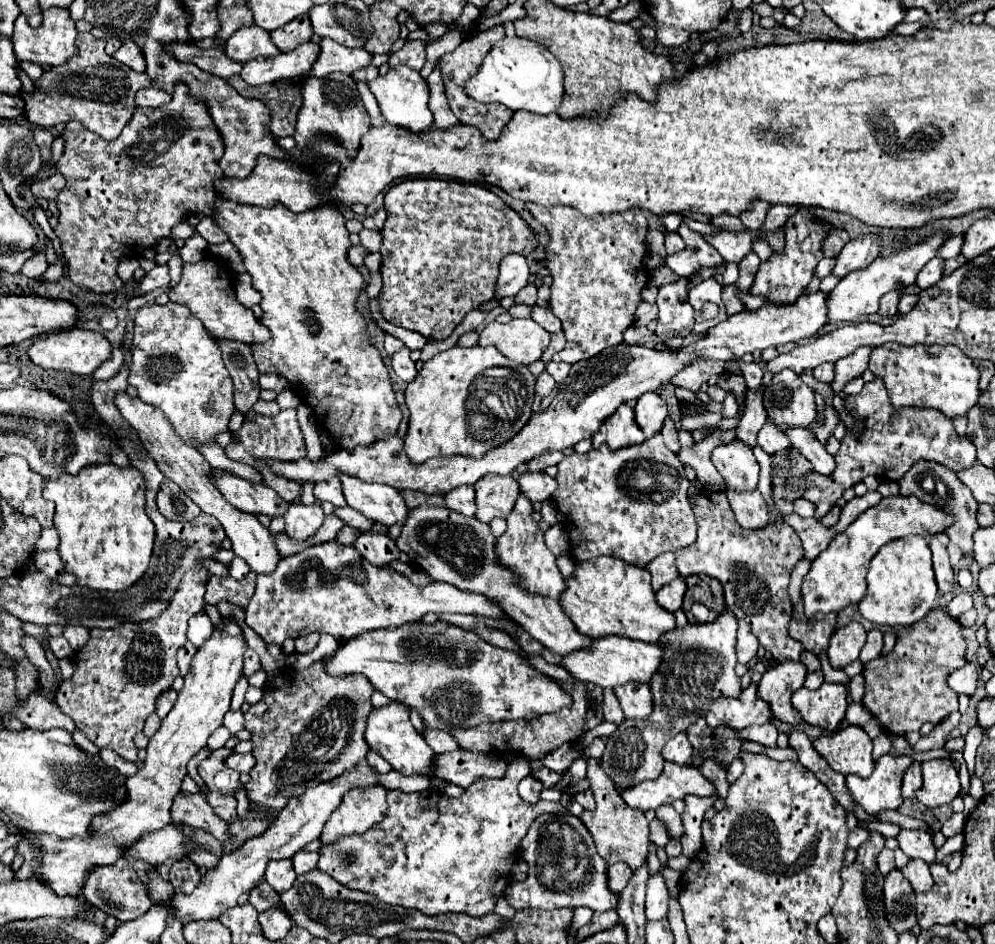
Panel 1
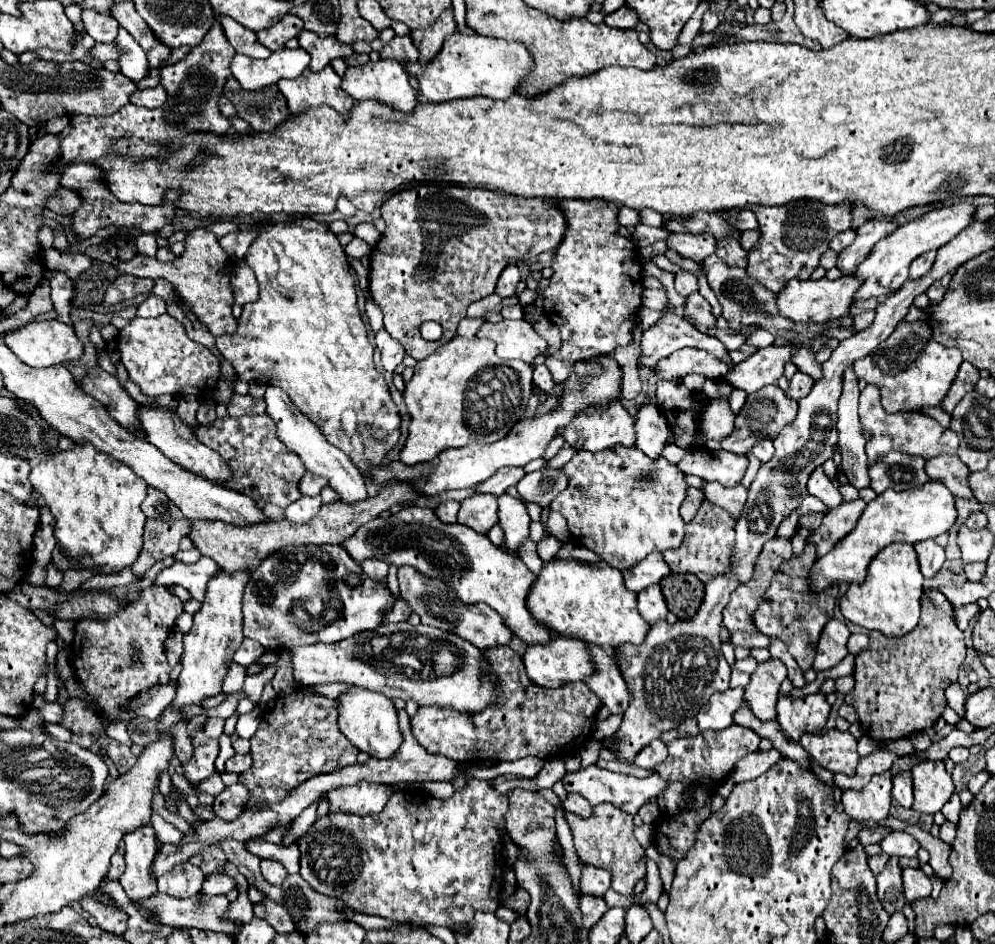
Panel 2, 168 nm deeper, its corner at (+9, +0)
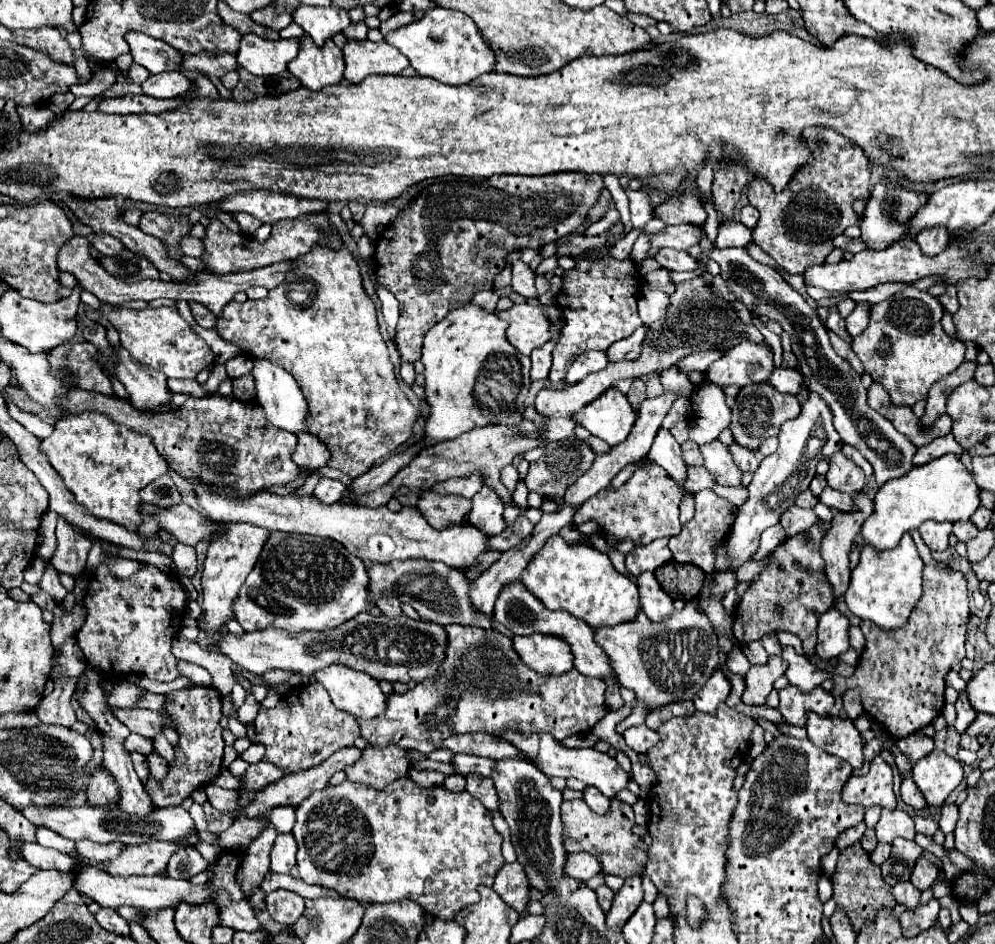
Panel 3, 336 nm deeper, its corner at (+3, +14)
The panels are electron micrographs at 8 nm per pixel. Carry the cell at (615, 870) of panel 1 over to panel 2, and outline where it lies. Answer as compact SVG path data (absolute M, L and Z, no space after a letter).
M583 865L583 873L579 879L579 887L583 895L601 897L611 887L611 873L593 865Z

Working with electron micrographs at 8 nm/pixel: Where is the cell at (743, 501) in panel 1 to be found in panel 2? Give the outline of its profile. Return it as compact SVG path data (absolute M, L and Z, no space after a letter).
M709 481L703 487L703 495L705 499L709 499L711 503L723 507L725 511L729 511L731 517L739 519L739 515L743 513L745 501L747 501L747 489L743 485L737 487L723 487L717 481Z

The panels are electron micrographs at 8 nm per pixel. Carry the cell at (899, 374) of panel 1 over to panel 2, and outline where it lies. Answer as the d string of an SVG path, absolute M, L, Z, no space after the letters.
M901 321L889 335L889 339L885 339L881 347L877 347L877 351L857 361L859 363L853 363L855 375L879 387L881 405L887 413L899 413L919 411L925 405L939 405L941 399L947 395L963 357L959 349L941 347L933 339L929 323Z

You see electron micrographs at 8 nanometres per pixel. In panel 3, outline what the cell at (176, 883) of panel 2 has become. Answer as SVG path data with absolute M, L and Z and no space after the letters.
M187 847L169 859L167 875L173 879L191 879L197 873L205 871L207 867L209 867L209 863L201 857L201 853L195 847Z

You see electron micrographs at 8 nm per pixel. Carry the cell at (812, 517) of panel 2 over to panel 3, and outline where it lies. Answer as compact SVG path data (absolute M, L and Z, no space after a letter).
M811 489L803 491L803 493L797 497L797 501L795 501L797 507L805 507L805 509L813 509L817 503L819 503L819 499L811 493Z

